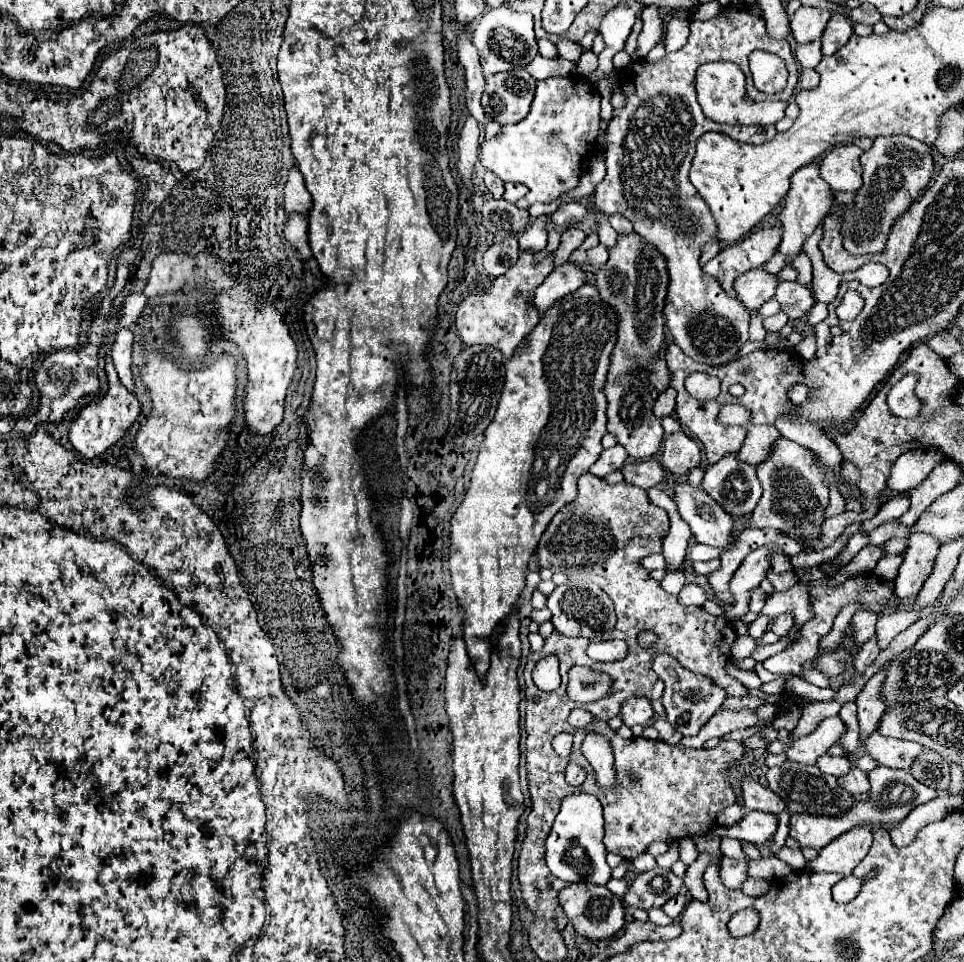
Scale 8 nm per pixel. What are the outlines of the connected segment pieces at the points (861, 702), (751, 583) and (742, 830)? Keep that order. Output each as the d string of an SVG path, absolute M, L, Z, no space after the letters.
M885 662L885 666L867 680L865 688L859 692L855 704L859 708L859 740L863 740L867 734L875 732L877 730L877 724L879 724L879 718L883 716L885 712L885 702L881 698L881 688L883 688L883 682L887 678L887 670L889 670L889 662Z
M753 550L743 564L737 568L731 582L729 592L735 598L735 604L725 613L725 618L732 622L735 618L746 614L749 611L751 588L759 586L765 580L767 572L767 558L769 554L763 554L763 550Z
M751 810L733 826L716 826L710 834L720 838L745 840L745 842L761 846L767 840L771 840L775 830L777 830L777 816L775 814Z

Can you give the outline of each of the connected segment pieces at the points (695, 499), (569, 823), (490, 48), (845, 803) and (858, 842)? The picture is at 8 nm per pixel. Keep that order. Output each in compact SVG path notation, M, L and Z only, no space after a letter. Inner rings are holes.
M679 482L673 488L673 500L697 542L719 548L733 542L731 516L713 498L709 498L701 486L695 488L689 482Z
M575 792L563 798L561 810L545 838L545 860L549 870L561 878L563 882L593 882L607 884L611 878L611 868L605 862L605 846L603 846L603 808L597 796Z
M503 6L491 8L479 20L475 34L473 34L473 44L477 46L477 50L481 54L481 66L483 66L485 76L527 66L537 54L537 40L533 34L533 16L519 14L519 12L513 12L511 8L503 8Z
M785 762L781 766L775 766L767 772L769 788L781 798L787 800L787 808L791 814L815 814L815 816L841 816L847 812L855 802L857 796L847 792L843 786L839 786L835 776L823 774L817 766L803 766L797 762Z
M865 824L859 828L851 828L839 838L831 840L825 848L819 850L815 860L809 860L807 872L839 872L849 876L853 868L861 862L861 858L869 852L873 844L873 826Z

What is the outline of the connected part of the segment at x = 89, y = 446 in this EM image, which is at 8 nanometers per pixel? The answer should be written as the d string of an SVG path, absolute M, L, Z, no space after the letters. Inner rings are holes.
M107 356L107 366L105 366L105 372L107 372L107 378L109 378L109 392L105 398L101 398L97 404L89 404L85 406L77 420L73 422L71 430L69 430L69 442L73 444L73 448L85 456L85 458L95 458L95 456L101 456L107 448L111 448L131 426L133 422L139 418L141 414L141 404L139 400L135 398L135 394L131 394L119 380L115 368L113 368L113 362L111 358Z

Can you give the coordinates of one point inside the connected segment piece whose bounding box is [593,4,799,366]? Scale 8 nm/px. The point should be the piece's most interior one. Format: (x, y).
(650, 143)

